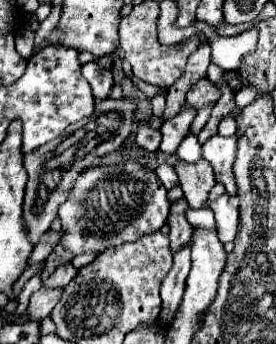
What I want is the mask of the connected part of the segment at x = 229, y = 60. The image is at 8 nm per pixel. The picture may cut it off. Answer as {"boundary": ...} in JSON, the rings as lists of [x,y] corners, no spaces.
{"boundary":[[[194,20],[192,26],[200,32],[204,32],[204,36],[208,38],[210,46],[212,46],[212,62],[218,64],[220,68],[228,70],[238,70],[240,66],[240,58],[246,52],[252,52],[256,46],[256,26],[252,26],[250,30],[238,34],[238,36],[220,36],[210,24]]]}

